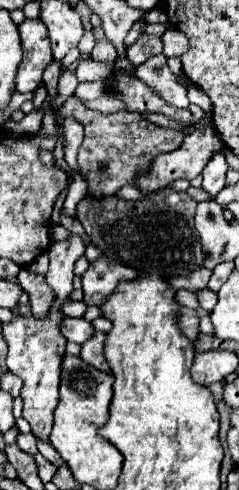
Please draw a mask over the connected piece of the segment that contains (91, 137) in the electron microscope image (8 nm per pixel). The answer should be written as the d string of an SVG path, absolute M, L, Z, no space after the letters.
M76 96L68 98L62 106L62 116L76 116L78 122L84 126L84 142L78 150L78 166L88 182L90 196L112 196L126 184L134 184L134 176L148 168L148 162L164 152L176 150L184 134L178 130L160 128L140 114L134 112L114 112L114 114L100 114L88 110Z

